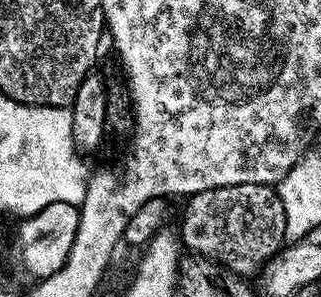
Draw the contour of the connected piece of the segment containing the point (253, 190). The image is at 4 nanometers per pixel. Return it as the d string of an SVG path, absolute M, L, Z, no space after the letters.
M233 184L232 186L224 186L223 188L213 188L212 190L204 190L198 192L195 196L189 197L185 201L186 209L182 212L182 228L180 227L180 244L187 253L195 256L203 256L209 260L213 260L215 264L220 264L230 272L236 273L243 278L250 278L254 271L261 269L267 262L275 259L282 252L284 245L287 243L285 238L285 212L284 203L278 197L277 187L269 184Z

